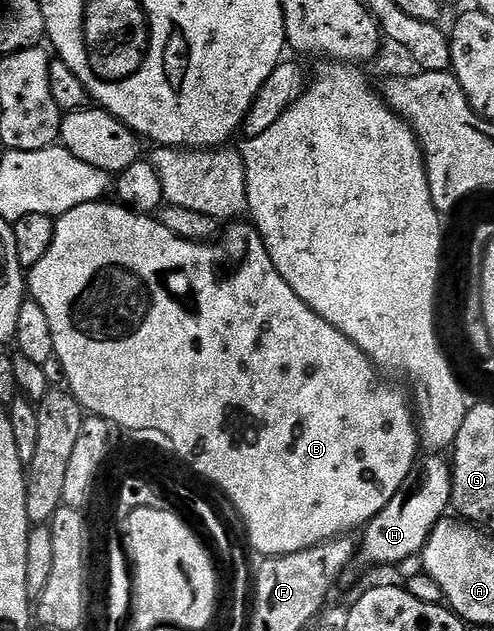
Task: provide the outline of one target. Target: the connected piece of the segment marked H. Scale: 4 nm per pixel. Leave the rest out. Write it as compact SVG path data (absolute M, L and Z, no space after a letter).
M424 454L410 470L406 482L390 502L362 529L358 556L368 564L400 564L411 556L419 557L434 526L445 519L452 502L452 465L444 454Z

